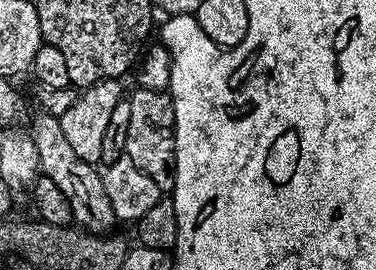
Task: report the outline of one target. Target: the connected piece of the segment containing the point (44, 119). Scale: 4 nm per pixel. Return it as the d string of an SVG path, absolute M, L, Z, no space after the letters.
M40 113L30 126L30 134L38 149L40 171L66 193L66 201L70 201L70 209L75 226L93 233L108 233L117 226L114 205L110 205L110 197L106 197L103 174L93 164L82 161L74 149L66 141L66 133L62 133L62 125L55 115Z

